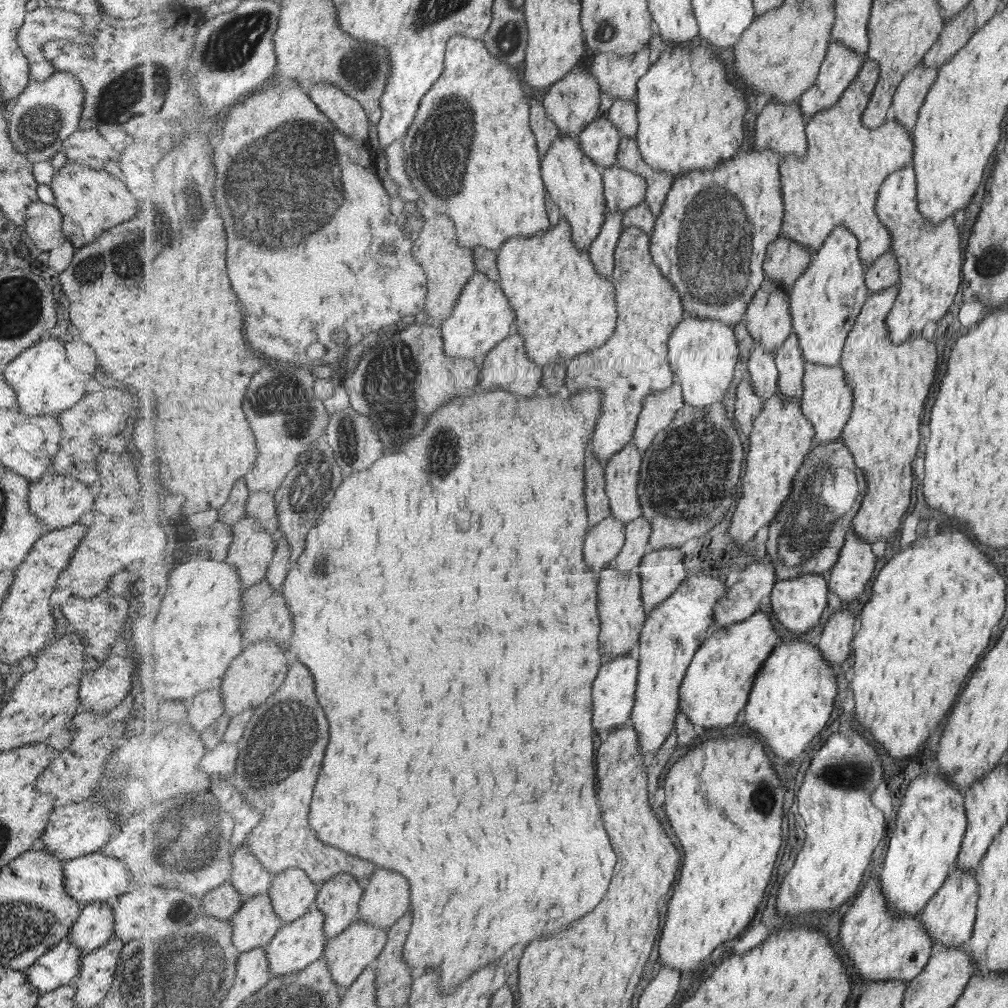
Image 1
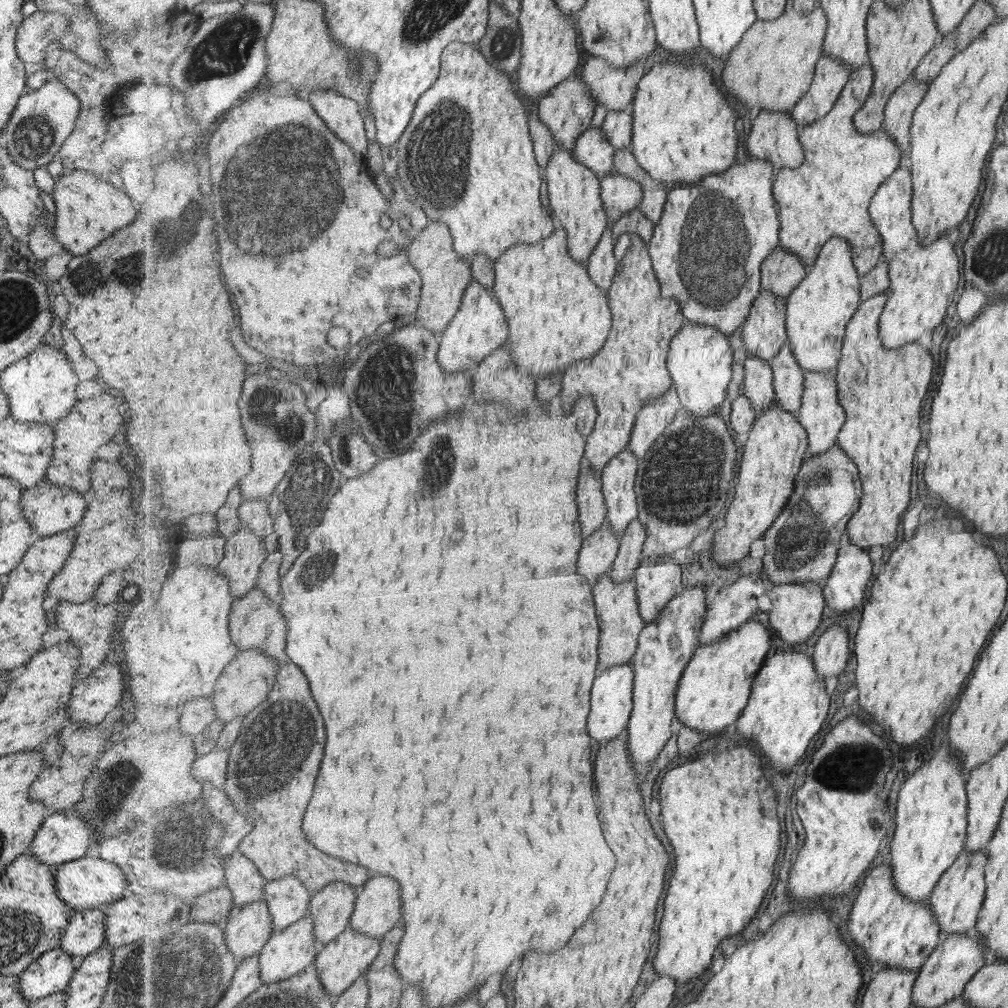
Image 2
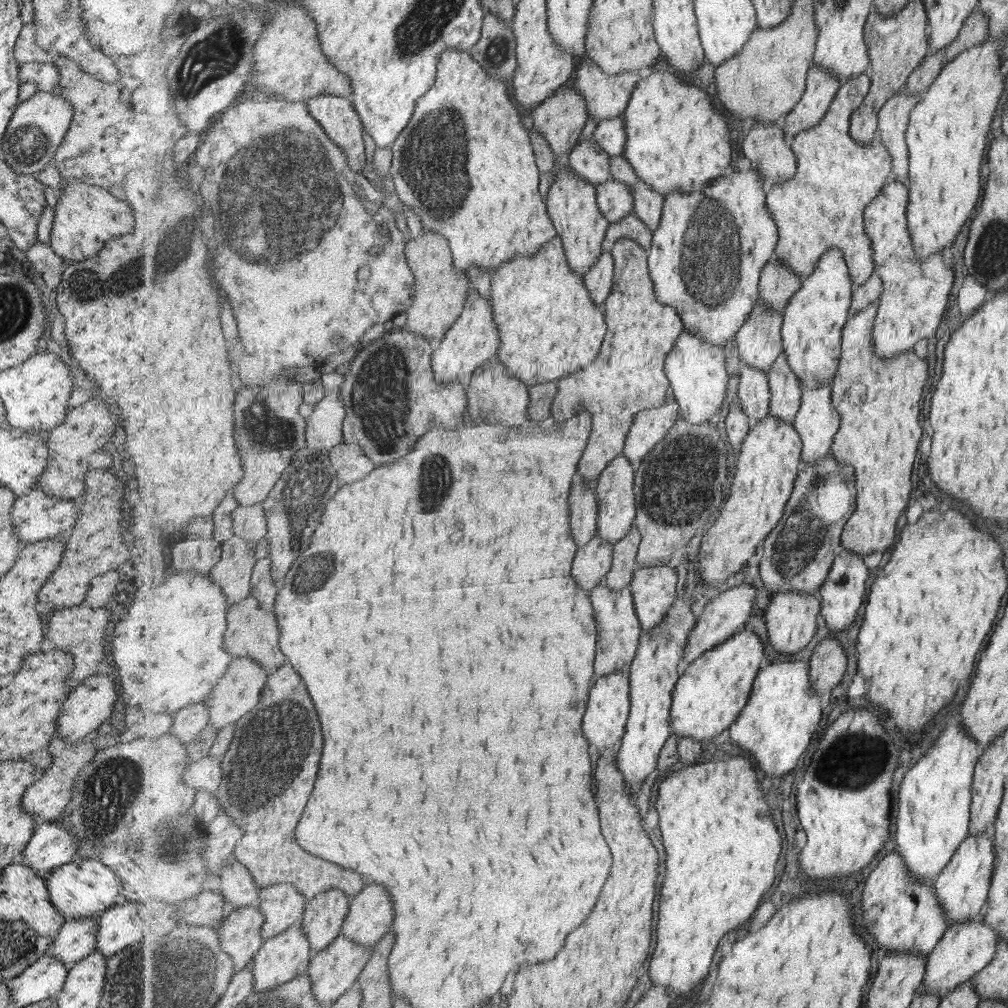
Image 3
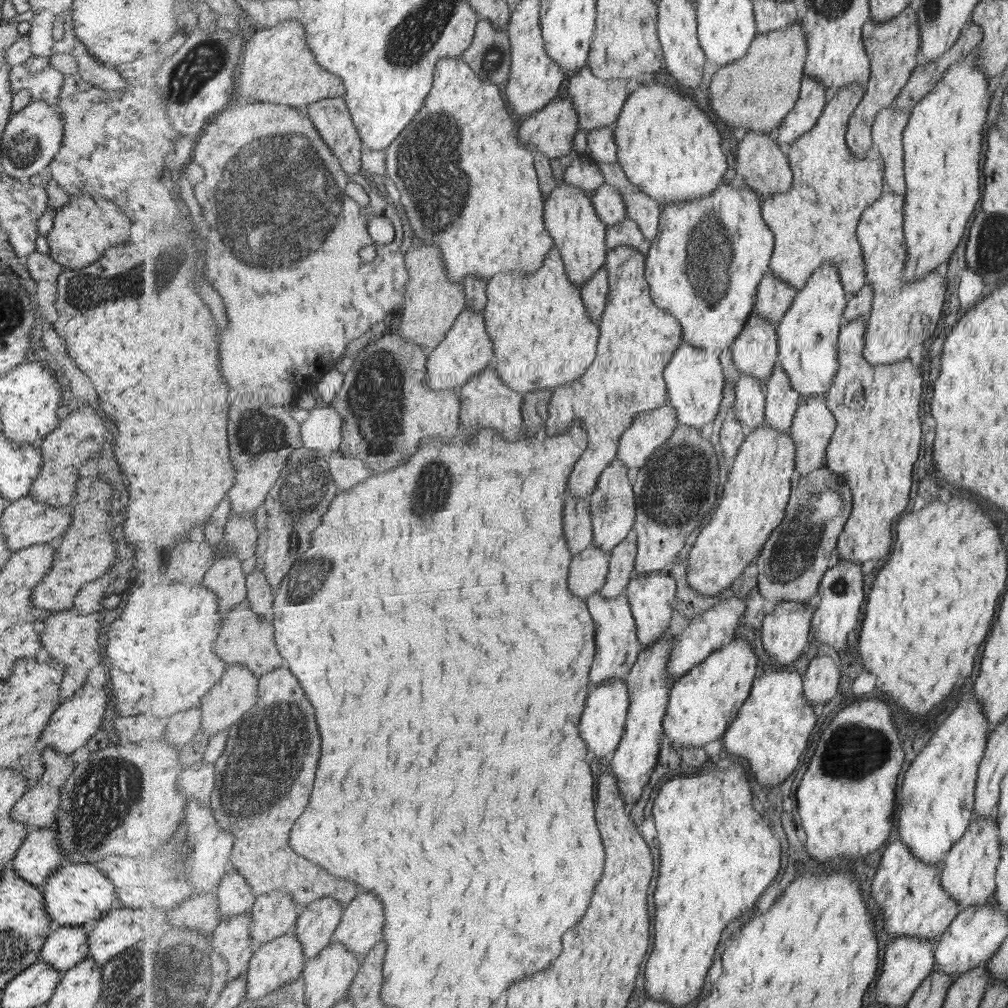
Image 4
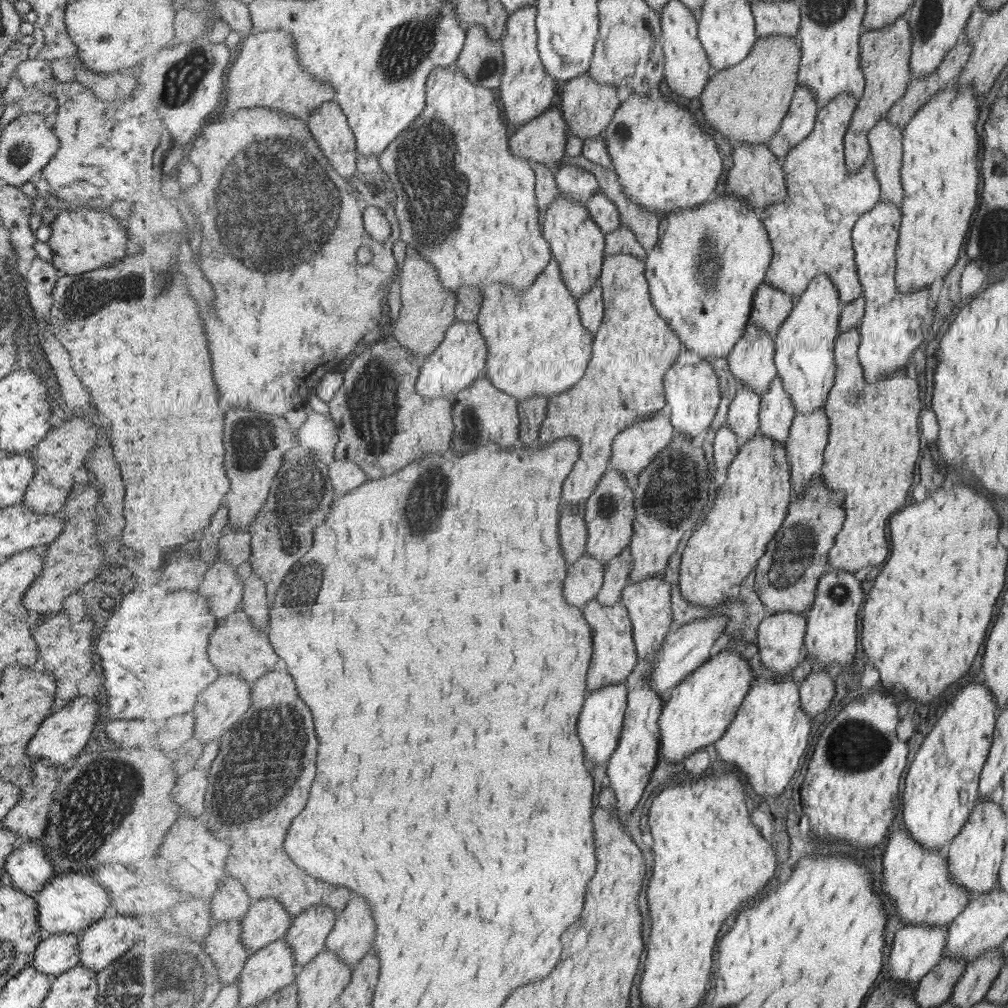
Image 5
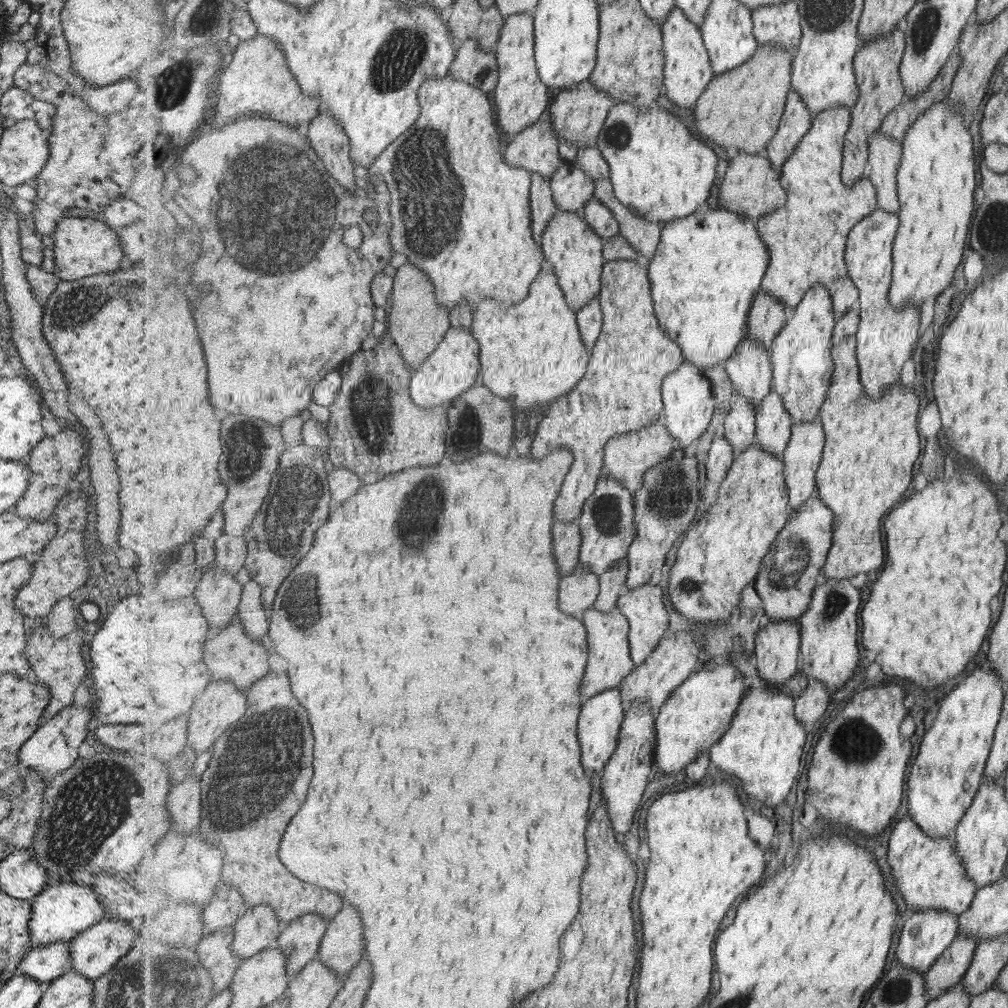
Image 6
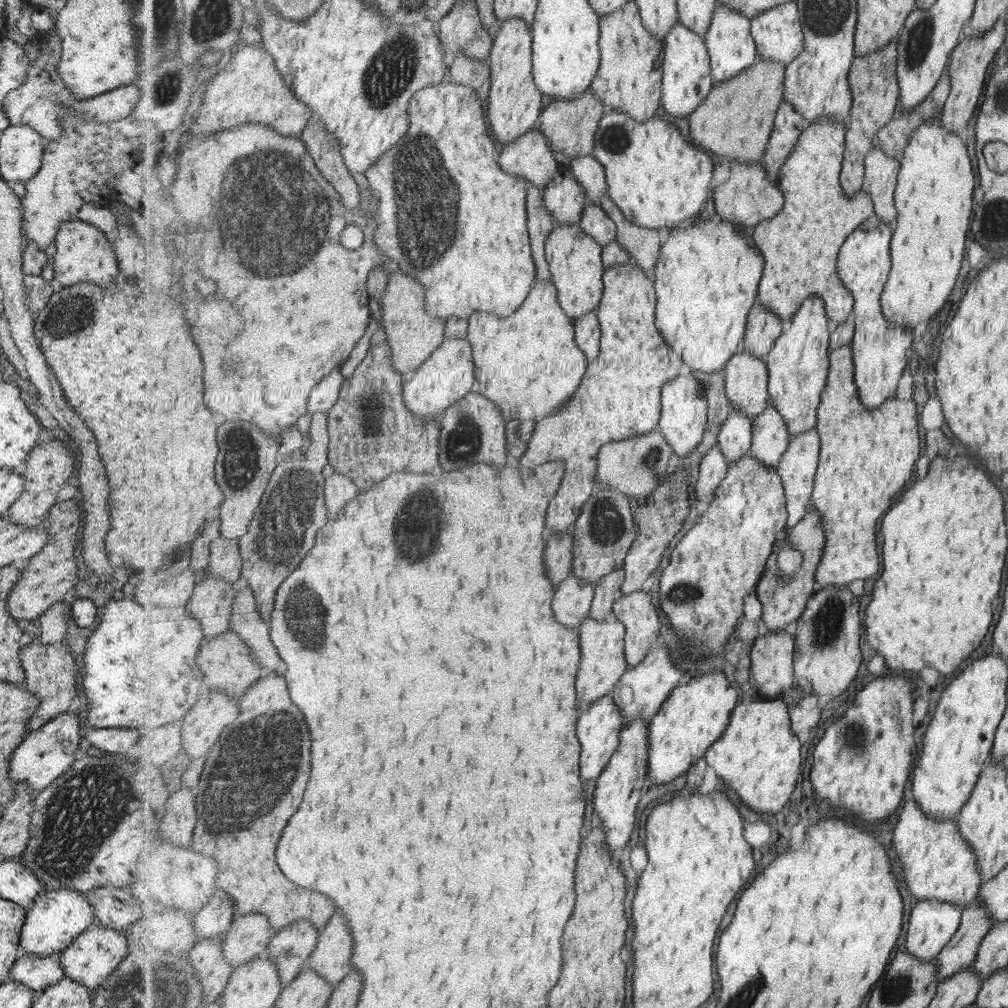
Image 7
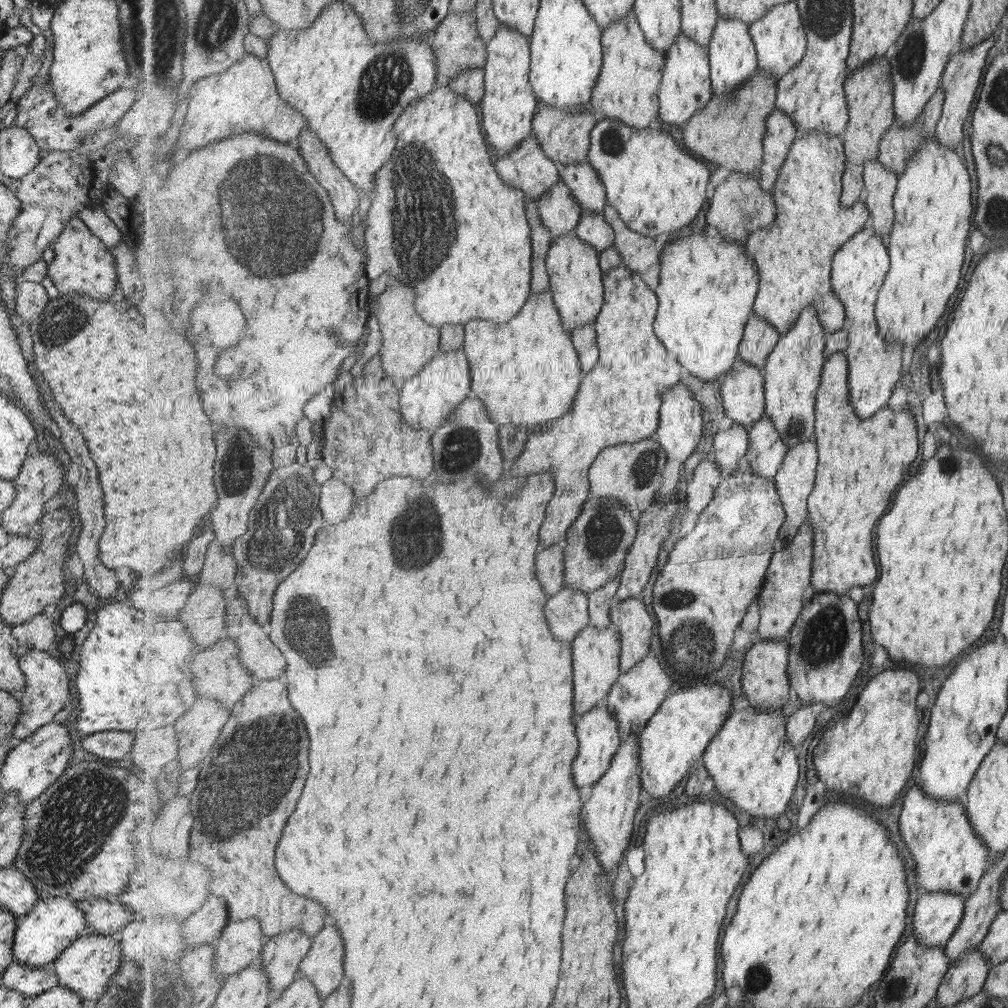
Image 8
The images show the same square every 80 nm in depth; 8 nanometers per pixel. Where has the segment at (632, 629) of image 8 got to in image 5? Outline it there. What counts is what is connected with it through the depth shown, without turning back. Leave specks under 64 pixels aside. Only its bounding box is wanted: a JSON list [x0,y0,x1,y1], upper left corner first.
[622,577,673,660]

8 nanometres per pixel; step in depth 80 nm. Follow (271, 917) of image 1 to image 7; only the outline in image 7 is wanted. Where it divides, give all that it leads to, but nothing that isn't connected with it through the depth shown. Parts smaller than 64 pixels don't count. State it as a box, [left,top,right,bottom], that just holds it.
[193,936,234,1004]

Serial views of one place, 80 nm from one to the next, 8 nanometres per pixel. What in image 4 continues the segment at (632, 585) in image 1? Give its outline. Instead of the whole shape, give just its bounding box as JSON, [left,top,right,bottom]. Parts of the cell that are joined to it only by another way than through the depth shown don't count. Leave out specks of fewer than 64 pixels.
[587,591,643,691]

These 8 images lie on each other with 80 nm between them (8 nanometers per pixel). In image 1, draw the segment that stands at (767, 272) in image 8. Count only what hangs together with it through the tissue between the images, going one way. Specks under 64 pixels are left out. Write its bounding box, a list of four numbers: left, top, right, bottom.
[780,60,915,269]

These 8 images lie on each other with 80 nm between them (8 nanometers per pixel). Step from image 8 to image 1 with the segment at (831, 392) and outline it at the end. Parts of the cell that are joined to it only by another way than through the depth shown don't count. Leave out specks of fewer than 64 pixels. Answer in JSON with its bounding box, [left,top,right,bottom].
[840,286,939,544]

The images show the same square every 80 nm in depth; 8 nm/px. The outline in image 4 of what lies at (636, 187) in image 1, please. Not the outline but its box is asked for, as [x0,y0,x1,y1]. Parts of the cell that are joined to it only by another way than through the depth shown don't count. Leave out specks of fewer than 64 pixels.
[593,184,628,227]

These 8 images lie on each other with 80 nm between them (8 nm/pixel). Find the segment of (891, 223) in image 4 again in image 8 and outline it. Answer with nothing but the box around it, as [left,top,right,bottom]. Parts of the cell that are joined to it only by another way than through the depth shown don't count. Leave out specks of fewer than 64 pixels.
[832,221,903,419]

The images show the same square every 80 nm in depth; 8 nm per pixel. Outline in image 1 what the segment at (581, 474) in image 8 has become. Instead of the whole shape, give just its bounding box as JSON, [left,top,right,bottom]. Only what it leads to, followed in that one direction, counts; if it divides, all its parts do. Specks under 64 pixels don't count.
[565,227,687,461]

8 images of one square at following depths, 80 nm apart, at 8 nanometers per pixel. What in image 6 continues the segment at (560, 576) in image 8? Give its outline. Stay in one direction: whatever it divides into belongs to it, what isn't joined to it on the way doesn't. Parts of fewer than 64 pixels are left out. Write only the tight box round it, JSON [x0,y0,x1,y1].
[555,519,583,578]

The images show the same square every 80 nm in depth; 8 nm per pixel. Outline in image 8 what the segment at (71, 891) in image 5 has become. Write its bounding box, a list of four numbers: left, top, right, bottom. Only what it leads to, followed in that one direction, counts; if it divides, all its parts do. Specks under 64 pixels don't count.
[11,896,84,969]

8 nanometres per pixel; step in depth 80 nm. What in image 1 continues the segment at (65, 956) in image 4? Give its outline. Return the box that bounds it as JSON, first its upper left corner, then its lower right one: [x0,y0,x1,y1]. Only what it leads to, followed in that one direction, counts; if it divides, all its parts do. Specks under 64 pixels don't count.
[67,901,113,954]

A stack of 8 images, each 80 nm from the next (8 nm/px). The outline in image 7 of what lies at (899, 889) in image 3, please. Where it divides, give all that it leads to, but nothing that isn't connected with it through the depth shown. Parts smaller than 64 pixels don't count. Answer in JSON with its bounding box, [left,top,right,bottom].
[892,794,983,909]

